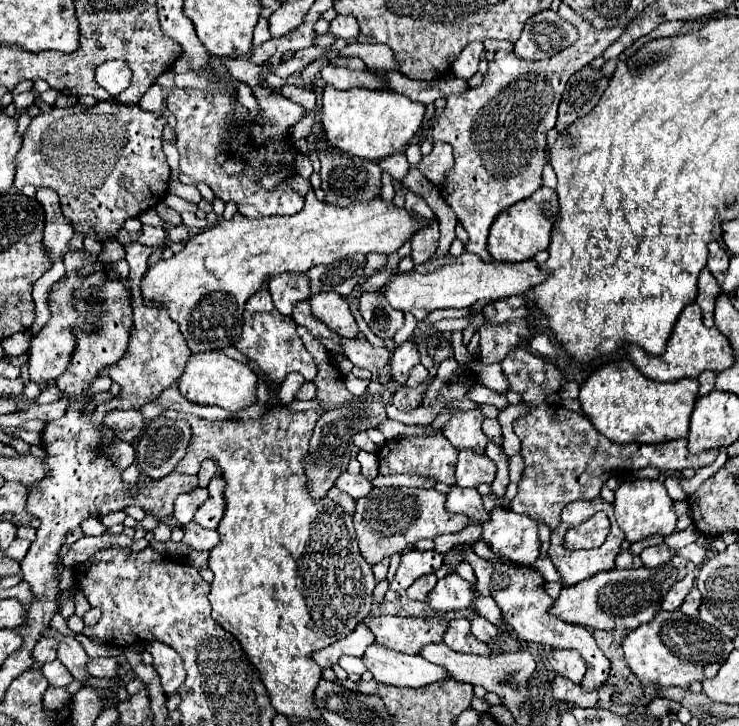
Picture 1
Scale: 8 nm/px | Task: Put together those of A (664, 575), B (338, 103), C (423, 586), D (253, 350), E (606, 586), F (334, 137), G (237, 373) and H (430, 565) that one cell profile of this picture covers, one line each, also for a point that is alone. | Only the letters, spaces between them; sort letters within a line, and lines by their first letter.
A E
B F
C
D
G
H

